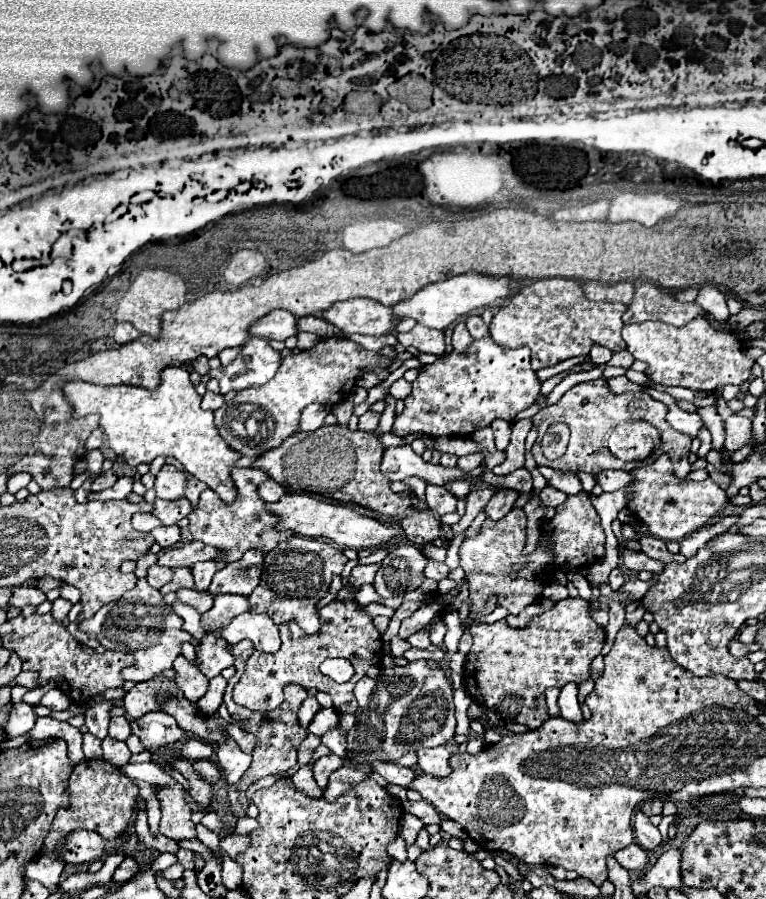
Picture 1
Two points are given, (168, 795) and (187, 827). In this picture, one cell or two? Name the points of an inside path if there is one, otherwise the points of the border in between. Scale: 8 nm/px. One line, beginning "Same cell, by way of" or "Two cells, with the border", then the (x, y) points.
Same cell, by way of (174, 811)

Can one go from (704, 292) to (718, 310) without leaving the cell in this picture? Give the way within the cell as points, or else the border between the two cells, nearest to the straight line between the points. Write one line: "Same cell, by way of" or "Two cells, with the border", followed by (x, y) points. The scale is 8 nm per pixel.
Same cell, by way of (710, 301)

